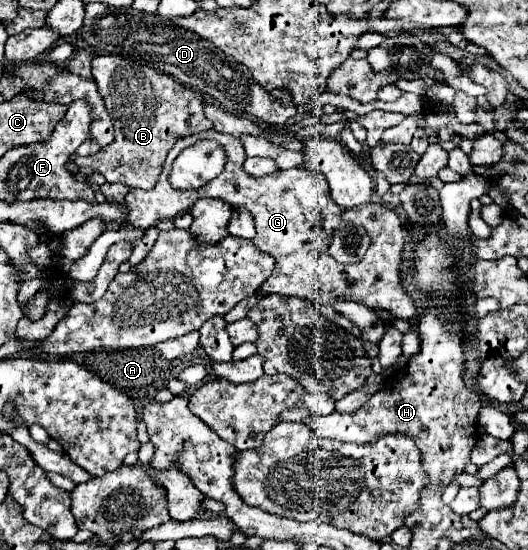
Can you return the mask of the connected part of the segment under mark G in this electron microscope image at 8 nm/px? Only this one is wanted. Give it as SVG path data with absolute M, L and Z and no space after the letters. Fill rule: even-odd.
M206 130L200 134L186 136L176 142L176 146L170 150L164 170L160 174L158 184L152 190L140 190L132 188L126 196L126 208L128 216L126 220L142 230L148 230L160 220L176 218L178 214L184 214L194 200L198 198L220 198L228 202L230 206L244 206L252 212L256 220L256 236L254 244L270 254L276 260L276 266L270 274L270 278L260 286L260 294L282 294L282 296L300 296L308 298L314 304L330 304L336 300L354 300L368 308L386 310L394 314L396 318L418 318L420 308L414 306L412 298L402 288L402 276L400 276L400 264L402 264L402 248L404 248L404 230L400 224L400 218L394 210L390 210L384 204L370 202L370 206L358 206L348 210L342 210L332 198L326 180L310 170L304 168L290 168L290 170L278 170L270 176L264 176L260 180L250 178L242 164L244 164L244 146L238 138L230 134L222 134L216 130ZM198 140L216 140L224 146L228 160L220 176L214 178L214 182L208 182L200 190L186 190L180 192L172 188L168 176L172 170L174 160L178 158L182 148L188 148L196 144ZM340 224L352 224L364 226L368 236L372 238L372 244L366 252L366 256L358 264L340 264L328 254L328 244L332 238L332 230Z

